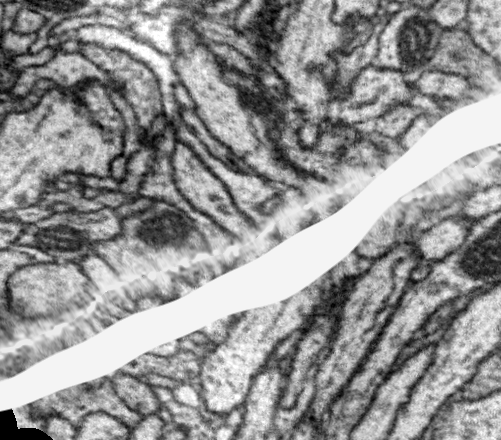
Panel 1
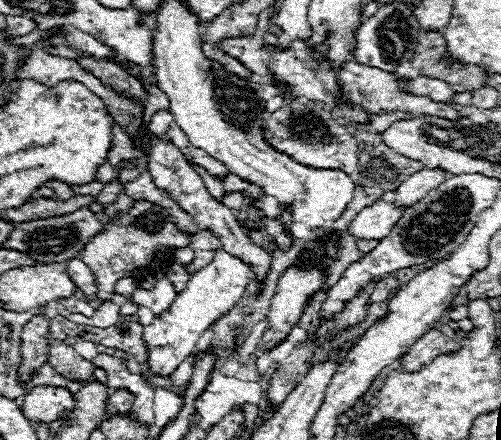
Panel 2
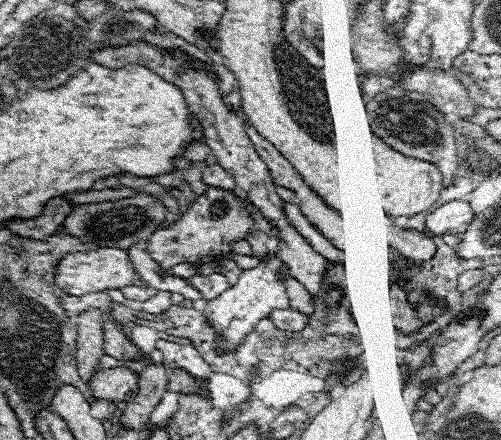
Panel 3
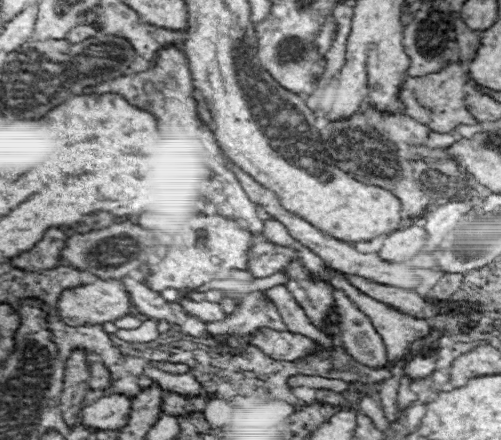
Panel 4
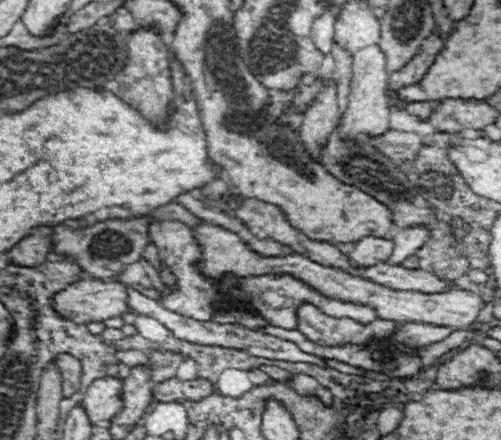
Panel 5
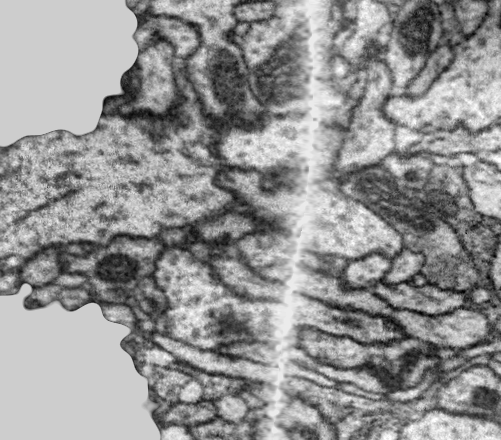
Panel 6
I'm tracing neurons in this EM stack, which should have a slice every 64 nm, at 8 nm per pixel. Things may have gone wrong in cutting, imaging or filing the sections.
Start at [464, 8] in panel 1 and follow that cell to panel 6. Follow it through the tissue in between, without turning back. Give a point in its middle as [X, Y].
[470, 12]

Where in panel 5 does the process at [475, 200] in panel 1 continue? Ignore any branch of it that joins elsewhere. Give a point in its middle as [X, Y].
[407, 242]

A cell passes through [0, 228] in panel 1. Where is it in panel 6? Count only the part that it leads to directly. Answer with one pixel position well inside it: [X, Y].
[42, 271]

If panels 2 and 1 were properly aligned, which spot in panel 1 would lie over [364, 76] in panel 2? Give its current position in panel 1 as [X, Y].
[387, 77]

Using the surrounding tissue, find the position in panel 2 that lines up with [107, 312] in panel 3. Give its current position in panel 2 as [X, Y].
[53, 326]

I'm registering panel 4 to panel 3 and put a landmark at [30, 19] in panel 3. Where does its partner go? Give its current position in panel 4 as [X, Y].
[12, 54]

